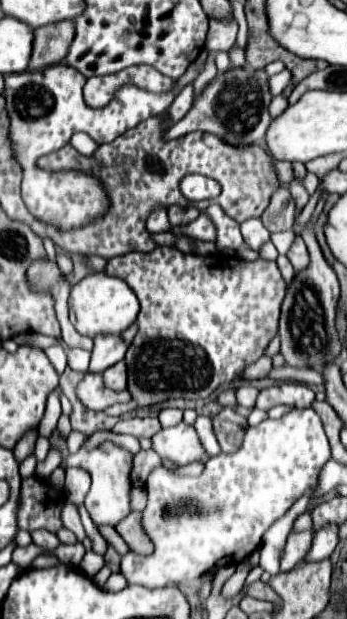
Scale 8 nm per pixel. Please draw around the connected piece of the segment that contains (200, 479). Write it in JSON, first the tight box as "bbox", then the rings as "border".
{"bbox":[120,409,330,589],"border":[[[292,409],[280,419],[266,419],[256,427],[248,427],[242,445],[232,451],[220,451],[216,457],[206,461],[204,471],[198,477],[178,475],[164,465],[150,471],[146,479],[148,503],[142,511],[142,529],[154,543],[154,553],[138,555],[132,549],[122,555],[120,571],[132,585],[142,585],[148,589],[194,583],[204,573],[228,565],[234,561],[238,565],[244,561],[258,545],[264,531],[280,519],[296,499],[304,493],[312,493],[318,483],[318,473],[322,465],[330,459],[330,445],[322,429],[320,417],[312,409]]]}

